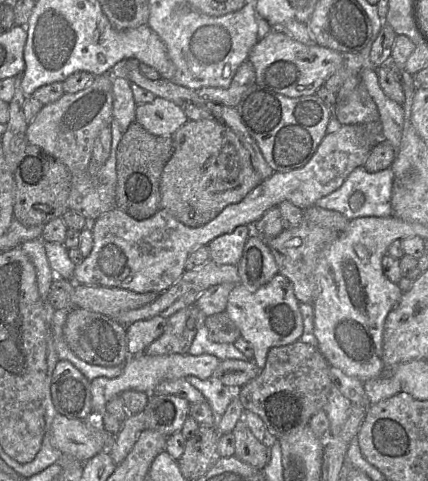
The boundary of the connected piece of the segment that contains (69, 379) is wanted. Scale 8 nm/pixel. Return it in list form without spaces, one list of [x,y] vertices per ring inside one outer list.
[[[59,360],[55,366],[50,395],[57,414],[71,419],[86,419],[93,414],[91,381],[67,360]]]

